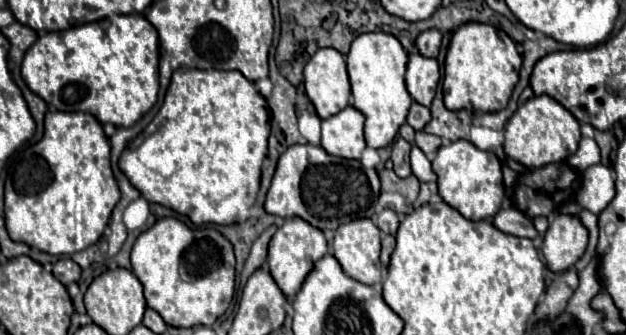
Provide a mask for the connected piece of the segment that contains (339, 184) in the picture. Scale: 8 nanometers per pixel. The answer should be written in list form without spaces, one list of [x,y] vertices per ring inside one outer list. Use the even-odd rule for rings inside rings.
[[[295,144],[279,158],[271,190],[267,192],[265,212],[281,218],[297,216],[323,232],[331,232],[345,222],[373,218],[379,194],[381,182],[375,168],[367,170],[359,160],[331,156],[321,146]]]

